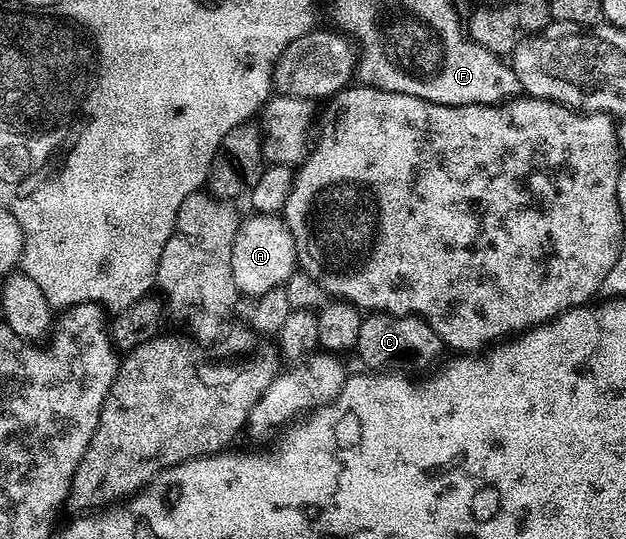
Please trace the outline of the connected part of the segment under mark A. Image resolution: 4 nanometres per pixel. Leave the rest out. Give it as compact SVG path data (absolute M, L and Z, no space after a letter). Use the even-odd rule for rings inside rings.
M250 214L250 217L243 219L238 226L236 242L232 242L232 278L236 282L239 293L243 297L252 296L259 298L266 291L273 288L280 288L296 271L296 246L292 234L288 230L285 219L278 214Z

